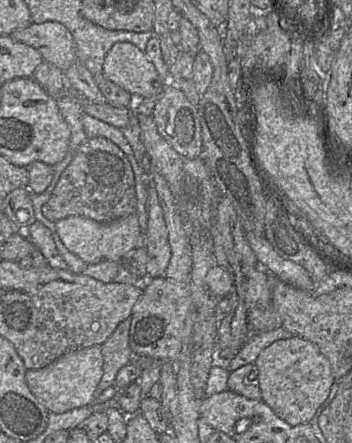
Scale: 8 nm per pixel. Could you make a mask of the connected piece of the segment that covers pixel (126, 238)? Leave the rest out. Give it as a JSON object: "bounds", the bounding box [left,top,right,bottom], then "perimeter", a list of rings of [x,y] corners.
{"bounds":[56,213,141,264],"perimeter":[[[136,213],[107,223],[99,223],[83,216],[68,216],[56,222],[56,231],[66,248],[87,264],[102,260],[121,261],[141,242],[140,224]]]}

